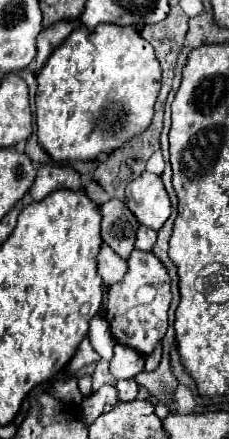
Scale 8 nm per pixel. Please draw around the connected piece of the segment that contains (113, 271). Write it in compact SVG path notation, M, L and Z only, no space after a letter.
M101 243L99 255L97 255L97 271L103 279L103 283L109 287L115 281L121 281L127 273L127 263L105 243Z

